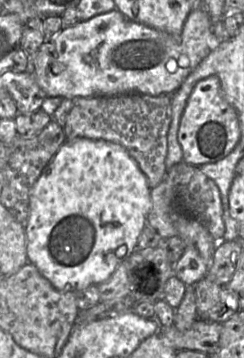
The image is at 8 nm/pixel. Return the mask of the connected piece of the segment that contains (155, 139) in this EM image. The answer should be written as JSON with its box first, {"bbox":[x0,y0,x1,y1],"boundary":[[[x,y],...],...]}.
{"bbox":[64,93,172,189],"boundary":[[[127,93],[115,96],[94,96],[72,99],[72,108],[64,126],[66,140],[88,138],[105,140],[124,147],[145,174],[150,189],[159,185],[166,174],[167,133],[172,119],[171,96],[152,96],[140,93]]]}

